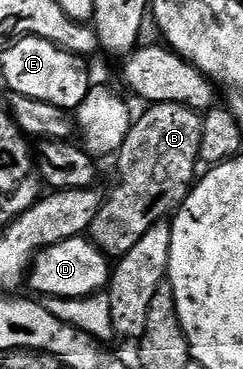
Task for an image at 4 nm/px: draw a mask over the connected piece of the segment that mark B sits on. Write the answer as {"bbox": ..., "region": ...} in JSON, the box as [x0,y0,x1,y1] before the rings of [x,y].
{"bbox":[88,104,202,258],"region":[[[149,104],[146,109],[141,117],[138,115],[134,119],[127,134],[127,142],[123,142],[120,152],[116,153],[115,161],[117,160],[117,172],[121,175],[121,184],[115,185],[113,193],[104,197],[99,214],[88,230],[93,243],[110,258],[127,255],[131,246],[135,246],[135,242],[139,242],[139,238],[143,238],[147,230],[168,221],[189,197],[189,190],[198,175],[202,117],[185,104]]]}

